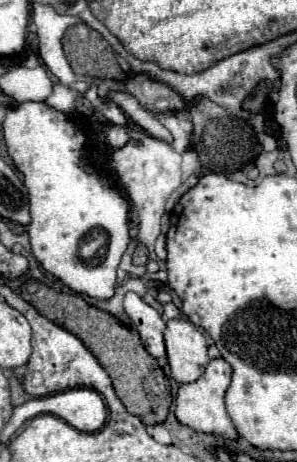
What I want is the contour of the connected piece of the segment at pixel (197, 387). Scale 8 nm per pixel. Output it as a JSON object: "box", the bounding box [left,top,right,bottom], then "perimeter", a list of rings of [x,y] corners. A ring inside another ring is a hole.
{"box":[175,357,239,439],"perimeter":[[[221,357],[213,359],[207,365],[205,373],[197,381],[185,383],[185,385],[179,387],[177,397],[175,397],[177,419],[183,425],[187,425],[187,427],[191,427],[199,433],[213,433],[213,435],[219,435],[219,437],[225,437],[225,439],[237,439],[239,435],[237,435],[235,427],[233,427],[233,423],[231,423],[231,419],[225,411],[225,401],[223,401],[229,383],[231,383],[231,365]]]}

